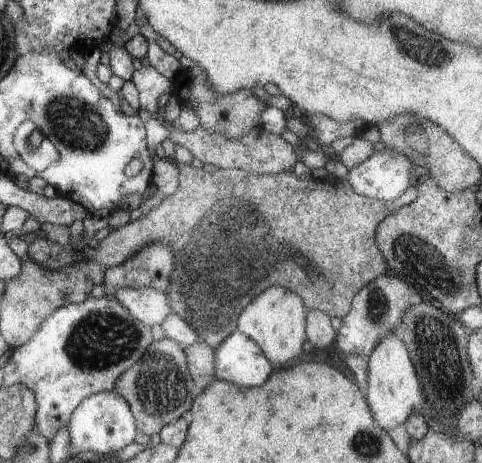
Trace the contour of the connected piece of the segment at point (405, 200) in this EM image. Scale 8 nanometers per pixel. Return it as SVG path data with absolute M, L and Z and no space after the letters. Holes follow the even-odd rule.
M178 165L178 191L170 197L164 197L158 207L148 211L148 215L128 221L122 227L110 229L110 233L94 247L84 247L82 251L72 251L64 249L58 245L54 239L44 239L40 233L32 243L28 245L28 259L32 263L38 263L40 267L48 271L62 271L64 267L82 263L82 261L92 261L102 265L104 269L112 269L120 263L124 263L130 255L136 251L144 249L150 243L164 241L168 243L174 253L176 253L176 267L172 273L172 283L166 295L170 295L170 305L174 305L174 313L188 321L198 335L202 337L200 341L212 347L214 351L224 343L228 335L232 335L236 327L236 317L240 311L248 305L246 295L250 299L266 289L266 285L280 285L284 289L290 289L296 293L306 311L322 311L328 317L346 317L350 313L350 303L354 295L370 285L376 277L388 275L388 263L382 251L376 245L376 227L380 221L386 217L394 215L398 209L410 205L416 197L416 185L412 183L396 201L384 203L384 201L374 201L366 199L354 193L352 185L346 179L312 179L312 177L302 177L298 179L294 173L280 173L280 175L256 175L256 173L246 173L246 171L224 171L224 169L194 169L190 165ZM212 211L212 223L214 231L212 233L200 233L200 221L204 225L208 223Z

